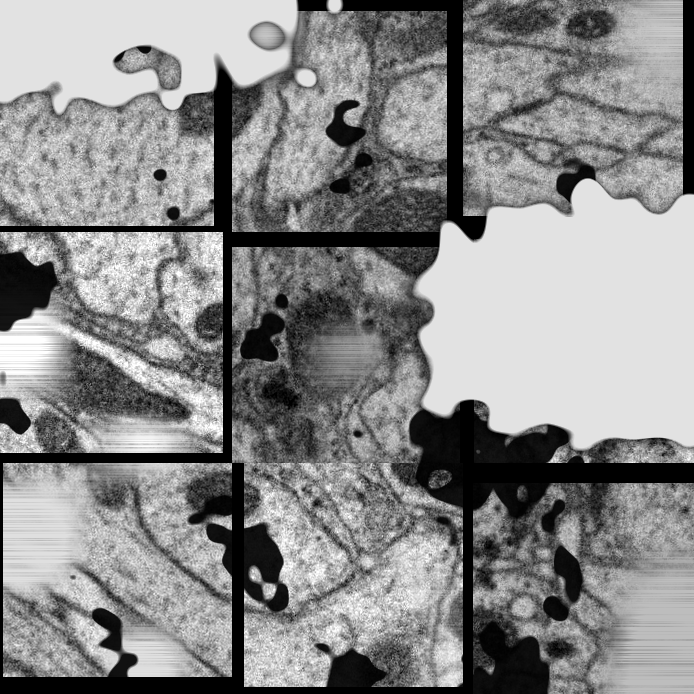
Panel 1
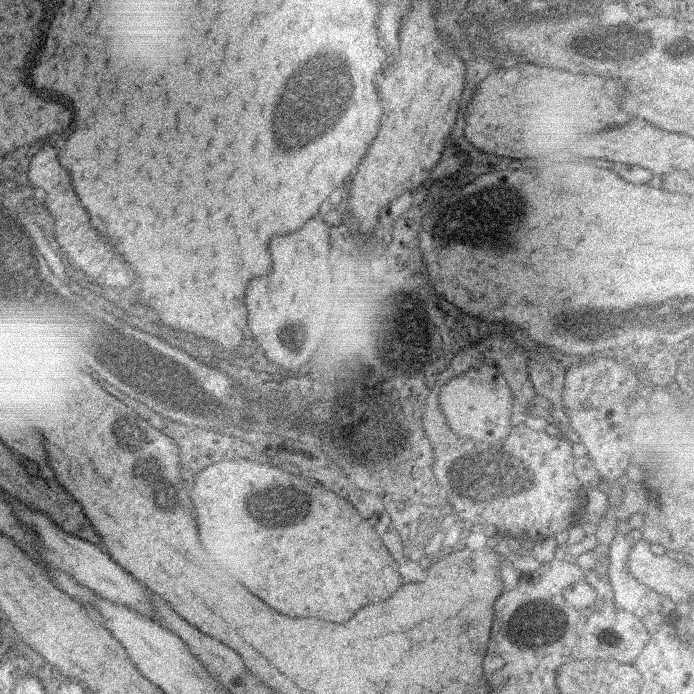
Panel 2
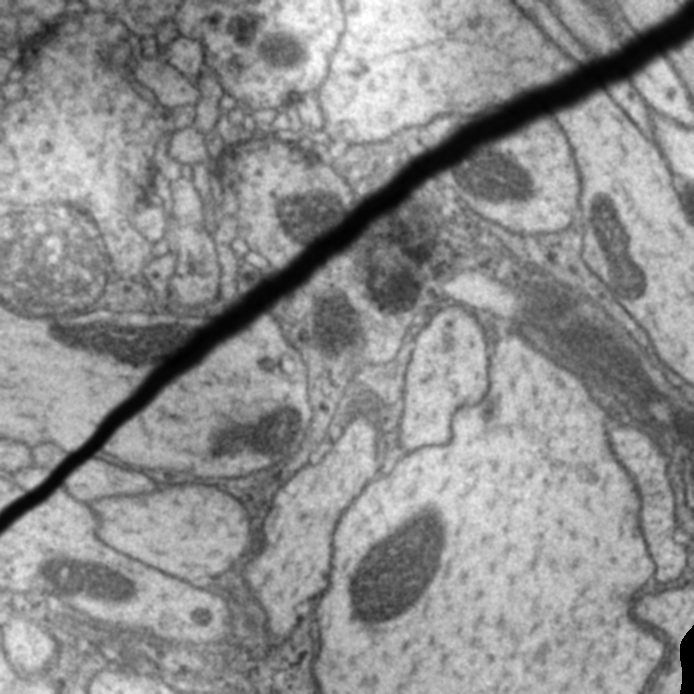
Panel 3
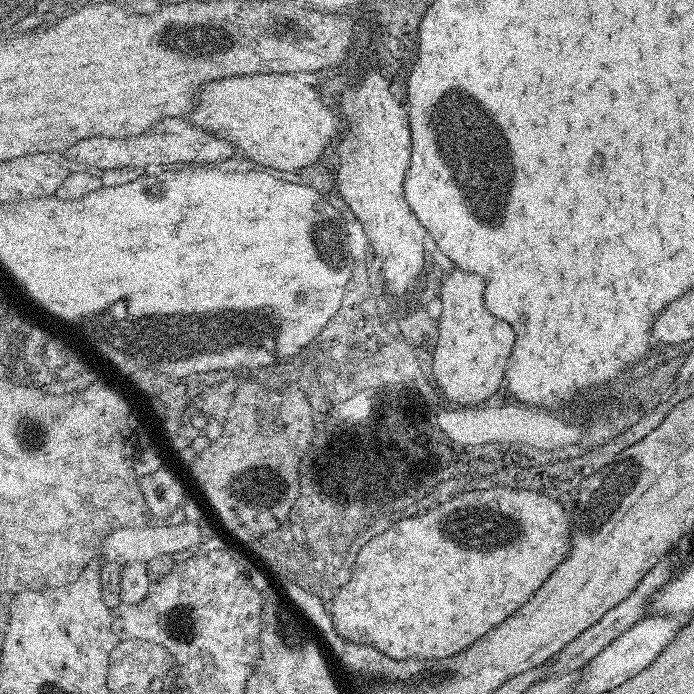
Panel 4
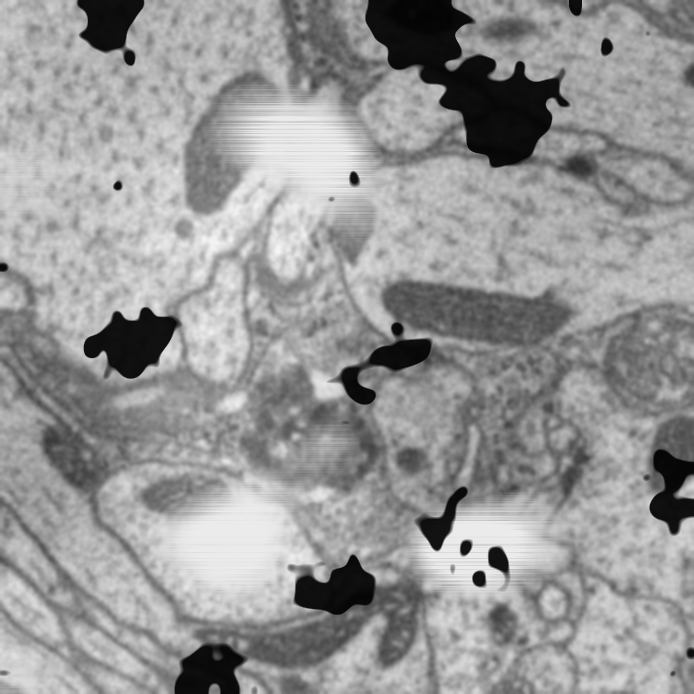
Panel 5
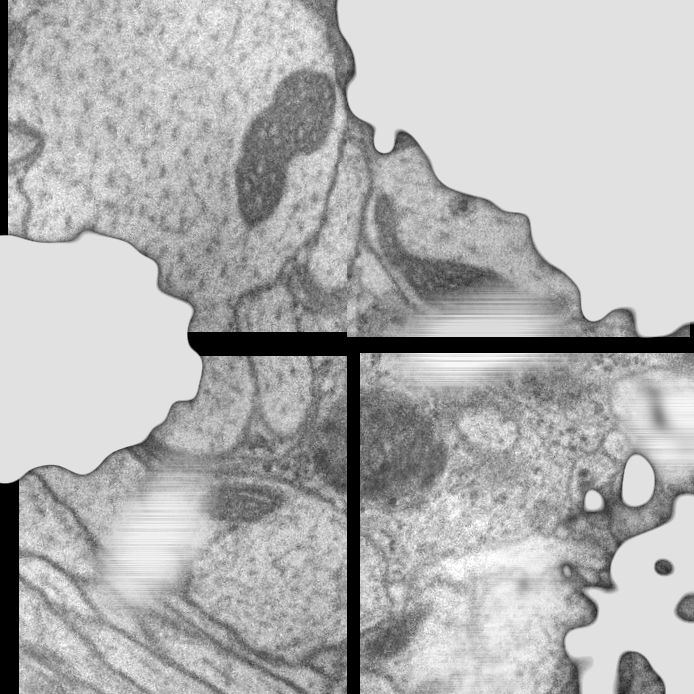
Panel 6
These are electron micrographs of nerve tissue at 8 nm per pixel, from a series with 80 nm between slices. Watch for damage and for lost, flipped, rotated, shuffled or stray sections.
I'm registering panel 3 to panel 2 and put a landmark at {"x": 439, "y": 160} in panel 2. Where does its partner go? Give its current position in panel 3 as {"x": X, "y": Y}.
{"x": 274, "y": 497}

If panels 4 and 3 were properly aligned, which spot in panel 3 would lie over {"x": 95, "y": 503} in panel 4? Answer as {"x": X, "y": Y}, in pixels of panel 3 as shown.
{"x": 131, "y": 114}

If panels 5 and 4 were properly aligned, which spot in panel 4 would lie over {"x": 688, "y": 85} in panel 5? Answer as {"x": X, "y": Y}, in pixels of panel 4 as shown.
{"x": 10, "y": 87}

